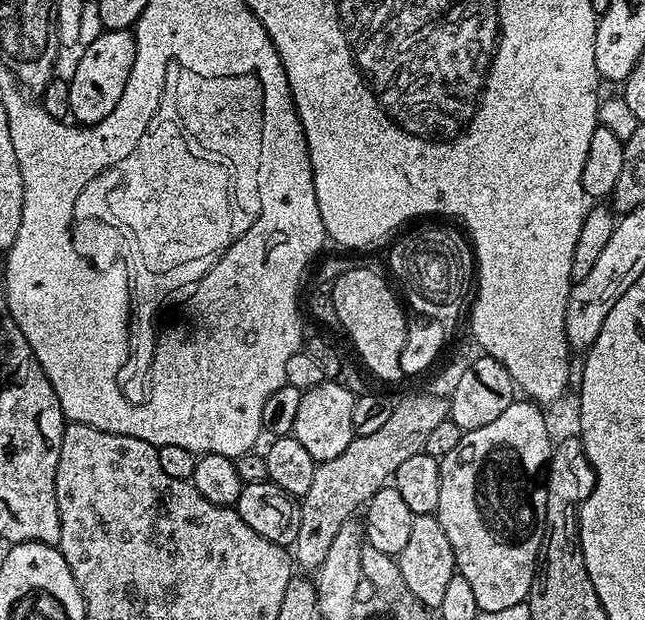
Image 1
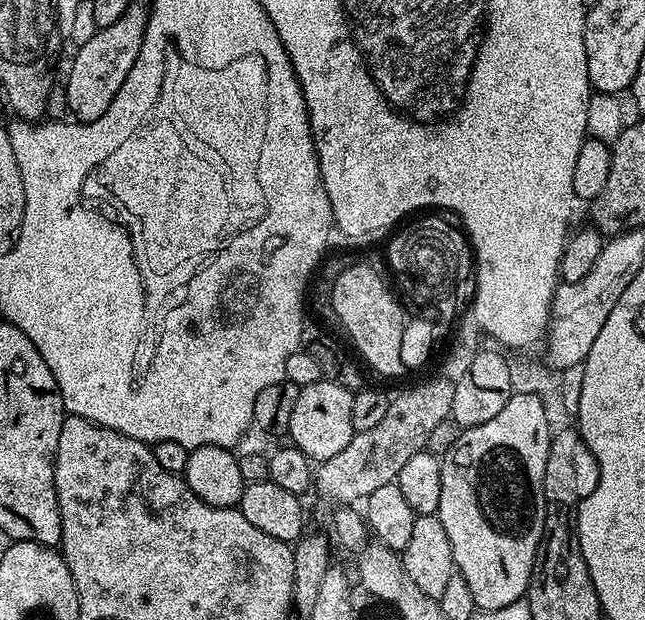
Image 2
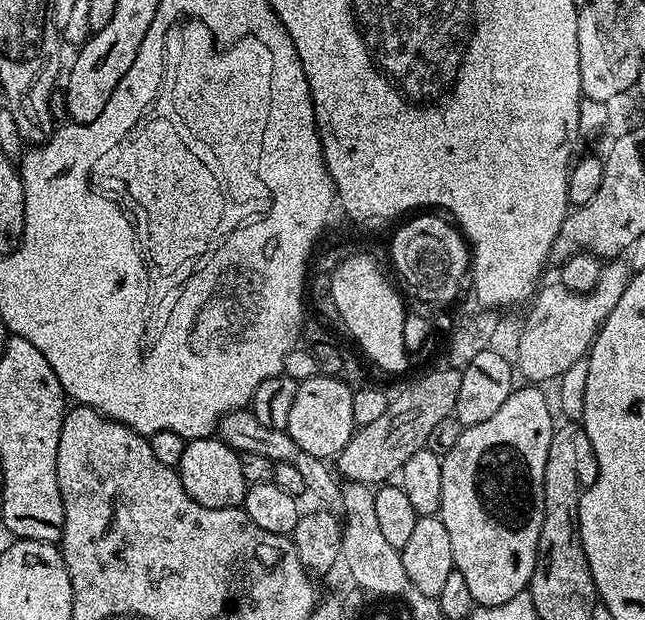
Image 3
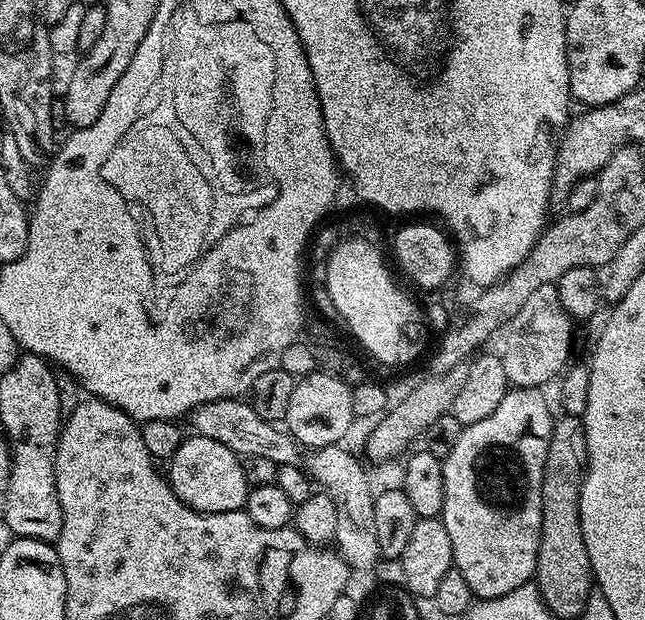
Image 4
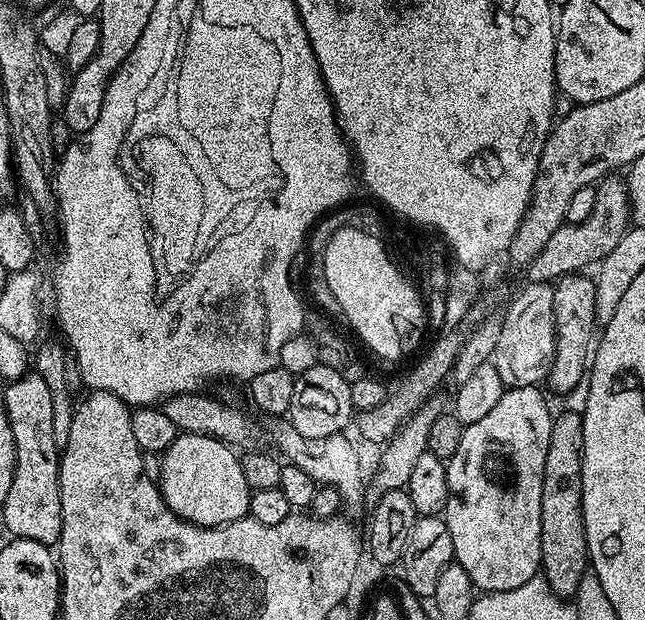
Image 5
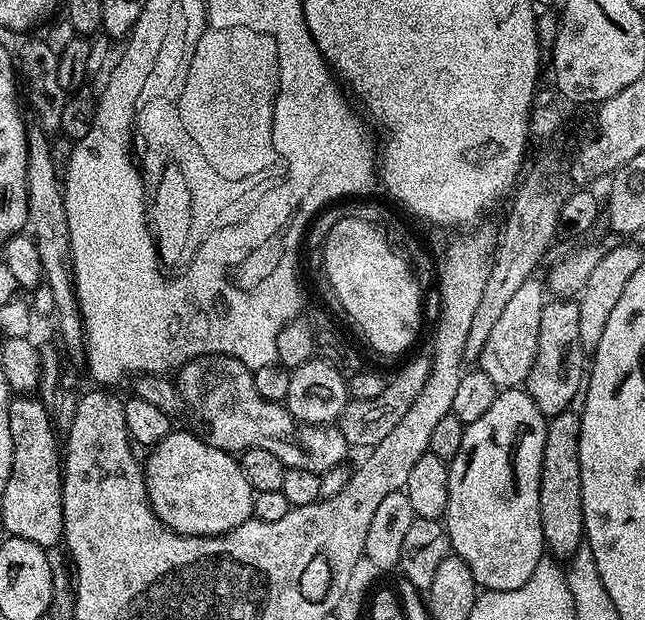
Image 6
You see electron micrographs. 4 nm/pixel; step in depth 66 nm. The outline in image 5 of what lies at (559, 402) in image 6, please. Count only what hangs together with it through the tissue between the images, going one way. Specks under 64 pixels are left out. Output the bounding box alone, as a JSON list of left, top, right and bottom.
[550,274,598,392]

